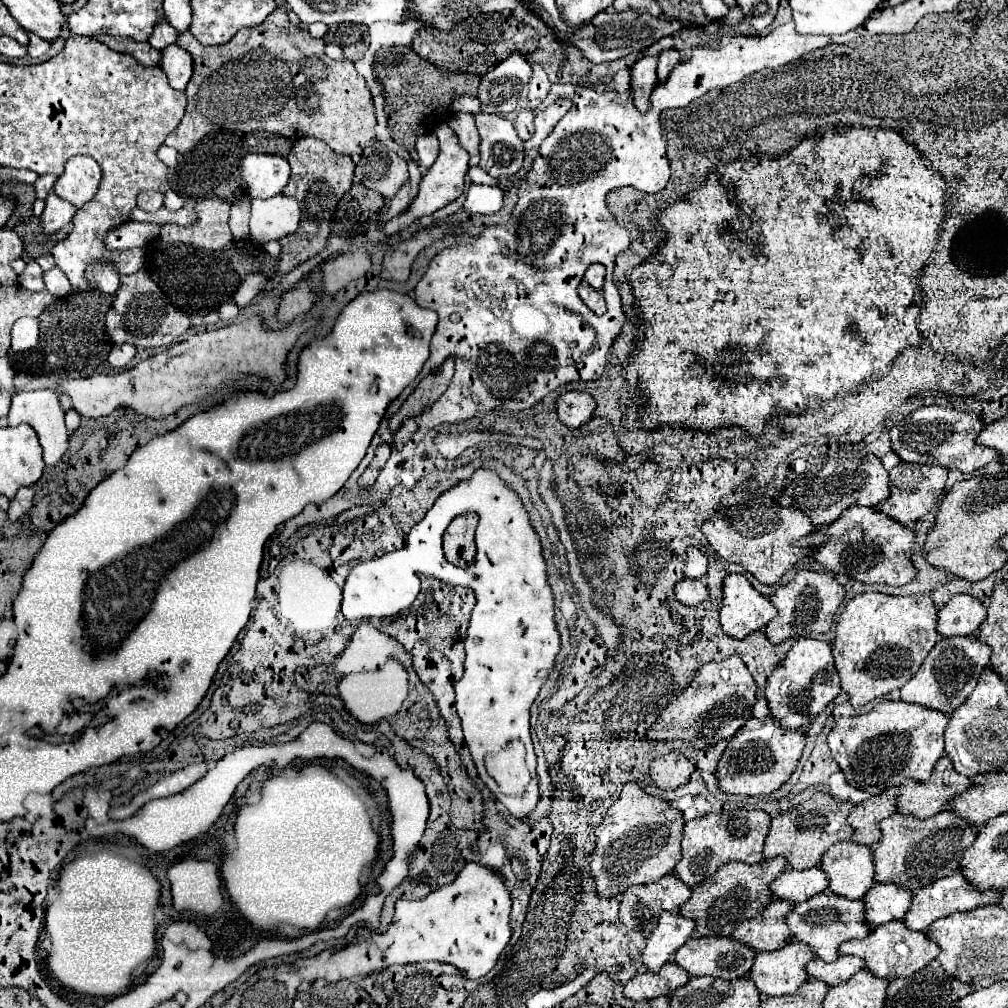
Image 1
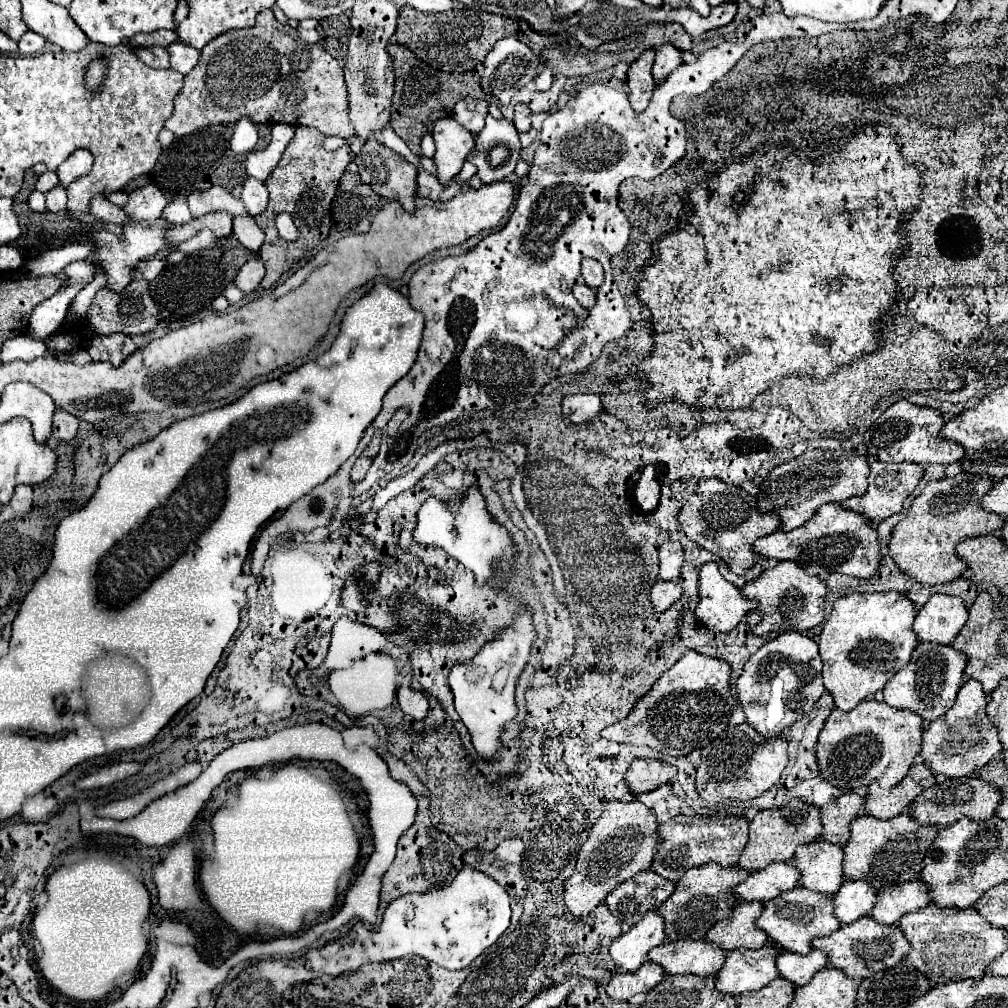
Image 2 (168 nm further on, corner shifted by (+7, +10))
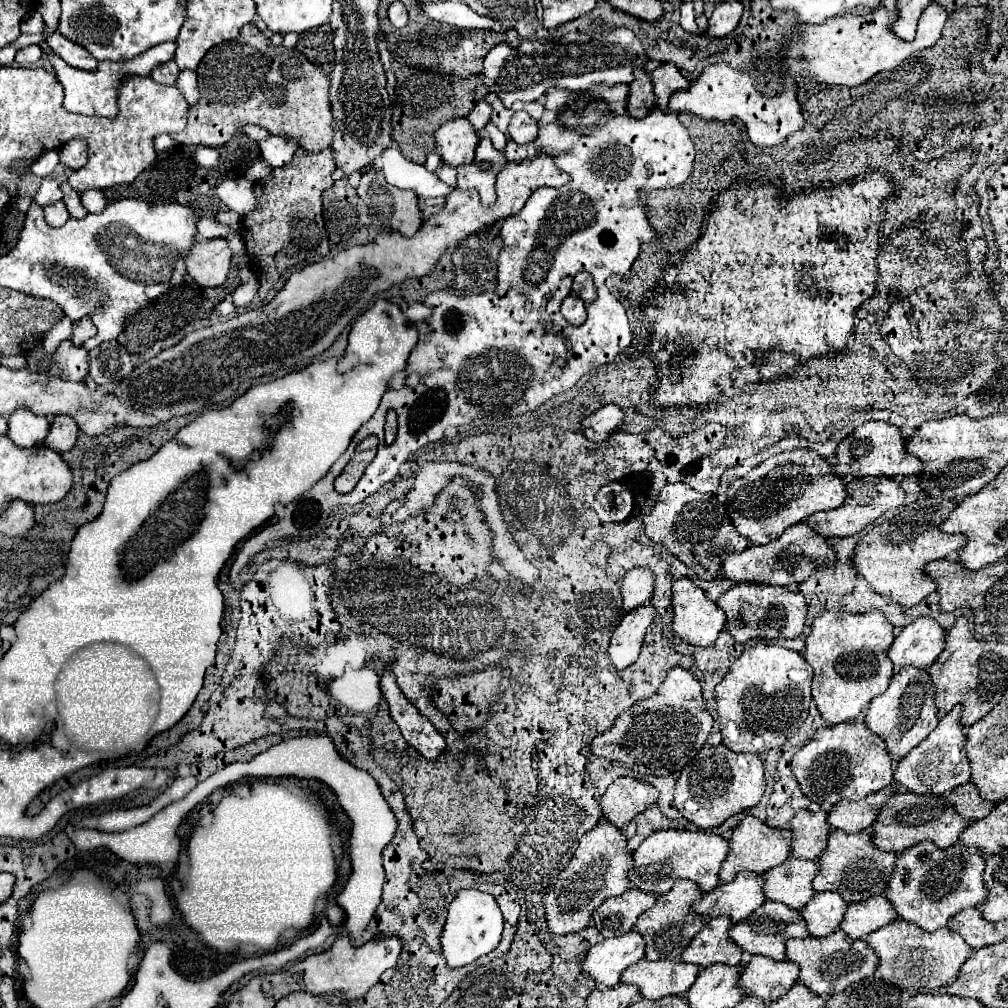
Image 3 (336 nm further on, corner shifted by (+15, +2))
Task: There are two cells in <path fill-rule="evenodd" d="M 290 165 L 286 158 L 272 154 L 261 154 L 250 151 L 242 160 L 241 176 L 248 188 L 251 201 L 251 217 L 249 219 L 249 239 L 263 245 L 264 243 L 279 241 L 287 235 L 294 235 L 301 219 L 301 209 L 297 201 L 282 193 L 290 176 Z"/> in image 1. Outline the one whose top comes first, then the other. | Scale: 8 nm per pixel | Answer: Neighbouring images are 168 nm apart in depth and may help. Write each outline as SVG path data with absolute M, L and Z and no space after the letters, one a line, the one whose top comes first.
M250 151L242 160L241 176L250 199L266 199L282 194L290 176L286 158Z
M284 194L266 199L252 199L249 219L249 239L263 245L294 235L301 219L297 201Z

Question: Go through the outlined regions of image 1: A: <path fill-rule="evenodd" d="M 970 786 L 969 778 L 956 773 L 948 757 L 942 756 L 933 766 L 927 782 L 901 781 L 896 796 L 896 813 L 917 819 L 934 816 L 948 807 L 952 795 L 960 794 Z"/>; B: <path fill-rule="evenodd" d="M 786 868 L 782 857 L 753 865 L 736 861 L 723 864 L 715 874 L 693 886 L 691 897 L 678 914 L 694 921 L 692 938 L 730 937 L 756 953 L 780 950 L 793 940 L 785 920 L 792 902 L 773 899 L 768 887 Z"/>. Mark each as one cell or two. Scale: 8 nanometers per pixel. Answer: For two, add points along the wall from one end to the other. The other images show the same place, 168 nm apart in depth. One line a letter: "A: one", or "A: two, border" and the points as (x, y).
A: one
B: two, border (773, 899), (760, 913), (743, 920), (729, 934), (730, 936)

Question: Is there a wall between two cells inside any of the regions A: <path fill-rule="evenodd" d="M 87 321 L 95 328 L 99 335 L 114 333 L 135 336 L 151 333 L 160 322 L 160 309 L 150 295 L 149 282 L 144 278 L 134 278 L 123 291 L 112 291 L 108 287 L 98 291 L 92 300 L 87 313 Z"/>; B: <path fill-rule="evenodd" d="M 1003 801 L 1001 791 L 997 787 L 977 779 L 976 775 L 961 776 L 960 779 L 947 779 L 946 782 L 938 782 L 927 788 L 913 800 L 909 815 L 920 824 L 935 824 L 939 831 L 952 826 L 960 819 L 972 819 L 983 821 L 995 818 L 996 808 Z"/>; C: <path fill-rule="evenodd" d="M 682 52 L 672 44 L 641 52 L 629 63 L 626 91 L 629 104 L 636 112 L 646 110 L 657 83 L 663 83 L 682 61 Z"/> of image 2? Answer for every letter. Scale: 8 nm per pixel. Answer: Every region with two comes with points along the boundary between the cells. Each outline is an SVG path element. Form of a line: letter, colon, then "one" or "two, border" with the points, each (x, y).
A: one
B: one
C: two, border (655, 49), (650, 72), (656, 83)

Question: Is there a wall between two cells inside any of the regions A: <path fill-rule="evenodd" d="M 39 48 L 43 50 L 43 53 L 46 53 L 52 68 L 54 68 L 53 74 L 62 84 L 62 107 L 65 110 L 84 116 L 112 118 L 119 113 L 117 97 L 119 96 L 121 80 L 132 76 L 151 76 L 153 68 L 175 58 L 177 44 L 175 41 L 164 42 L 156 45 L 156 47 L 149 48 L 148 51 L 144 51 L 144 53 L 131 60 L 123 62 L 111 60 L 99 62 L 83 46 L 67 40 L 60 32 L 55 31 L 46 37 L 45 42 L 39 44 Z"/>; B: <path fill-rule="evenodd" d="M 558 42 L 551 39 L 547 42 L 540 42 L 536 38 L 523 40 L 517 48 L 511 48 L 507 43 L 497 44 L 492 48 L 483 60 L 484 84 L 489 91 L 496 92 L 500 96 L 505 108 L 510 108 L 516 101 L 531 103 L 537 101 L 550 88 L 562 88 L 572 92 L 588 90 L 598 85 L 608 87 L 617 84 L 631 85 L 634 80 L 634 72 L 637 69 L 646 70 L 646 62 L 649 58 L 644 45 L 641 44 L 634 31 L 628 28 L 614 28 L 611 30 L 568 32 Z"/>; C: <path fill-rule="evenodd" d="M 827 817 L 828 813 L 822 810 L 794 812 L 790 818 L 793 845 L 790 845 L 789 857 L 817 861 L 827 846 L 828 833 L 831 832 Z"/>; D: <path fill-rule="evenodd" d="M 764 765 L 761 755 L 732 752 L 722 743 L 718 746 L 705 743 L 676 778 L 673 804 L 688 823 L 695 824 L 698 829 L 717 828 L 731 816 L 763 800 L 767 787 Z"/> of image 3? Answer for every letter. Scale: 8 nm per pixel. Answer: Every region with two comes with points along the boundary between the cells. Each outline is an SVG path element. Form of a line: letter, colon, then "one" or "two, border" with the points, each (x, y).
A: two, border (43, 42), (65, 62), (74, 67), (92, 71), (100, 62)
B: one
C: one
D: one

